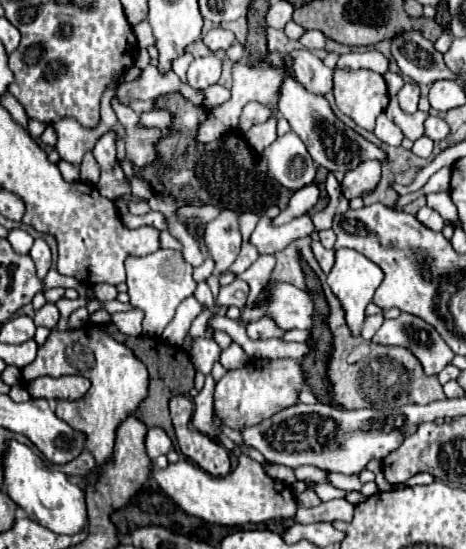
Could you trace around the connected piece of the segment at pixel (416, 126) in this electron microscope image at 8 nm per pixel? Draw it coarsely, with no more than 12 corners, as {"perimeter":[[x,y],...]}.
{"perimeter":[[396,95],[390,96],[386,115],[408,139],[424,135],[428,113],[402,113]]}

